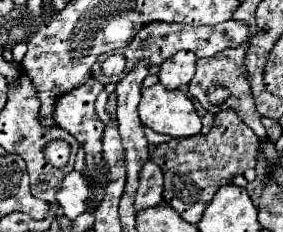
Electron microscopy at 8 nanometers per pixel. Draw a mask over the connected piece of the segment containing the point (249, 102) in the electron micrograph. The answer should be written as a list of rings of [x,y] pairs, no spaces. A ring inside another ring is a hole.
[[[245,42],[243,46],[231,48],[231,50],[223,50],[223,52],[219,52],[219,54],[213,56],[213,58],[199,58],[199,60],[197,60],[197,72],[195,72],[193,80],[189,82],[189,94],[191,94],[193,98],[197,98],[197,100],[201,102],[201,106],[203,106],[205,110],[213,112],[213,114],[219,112],[221,108],[235,108],[237,114],[241,116],[241,120],[243,120],[257,136],[265,138],[267,132],[265,132],[265,128],[263,128],[263,124],[261,124],[259,112],[255,110],[253,96],[251,96],[251,86],[249,86],[249,80],[247,80],[247,70],[245,70],[245,64],[243,64],[243,62],[245,62],[245,56],[247,56],[247,48],[249,48],[249,44]],[[211,86],[229,88],[229,92],[231,92],[229,100],[225,100],[225,102],[219,104],[219,106],[211,104],[211,102],[207,100],[207,90],[209,90]]]

